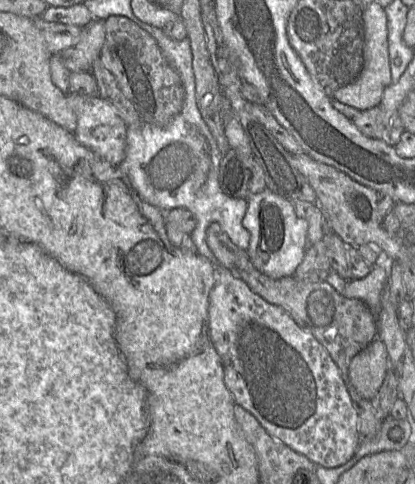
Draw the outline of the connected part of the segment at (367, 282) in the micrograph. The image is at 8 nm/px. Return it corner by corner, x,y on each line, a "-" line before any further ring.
373,265
364,278
347,281
343,296
363,301
376,317
381,308
381,294
387,281
386,265

